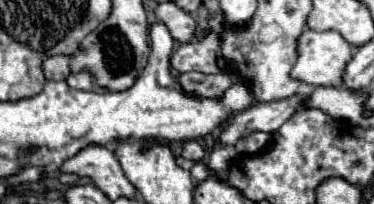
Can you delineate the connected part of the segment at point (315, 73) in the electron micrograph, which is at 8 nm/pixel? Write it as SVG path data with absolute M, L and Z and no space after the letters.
M304 29L304 33L298 39L298 61L292 69L292 77L300 79L310 85L342 85L344 83L344 69L348 61L352 59L356 47L352 47L338 31L312 31Z

